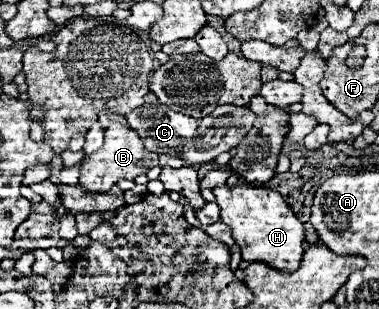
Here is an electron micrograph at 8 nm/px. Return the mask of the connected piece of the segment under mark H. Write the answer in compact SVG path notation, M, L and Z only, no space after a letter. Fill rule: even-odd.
M241 181L233 187L215 187L213 193L221 207L221 221L229 225L237 245L241 247L243 261L261 261L277 271L293 271L299 267L305 253L303 225L277 191Z

